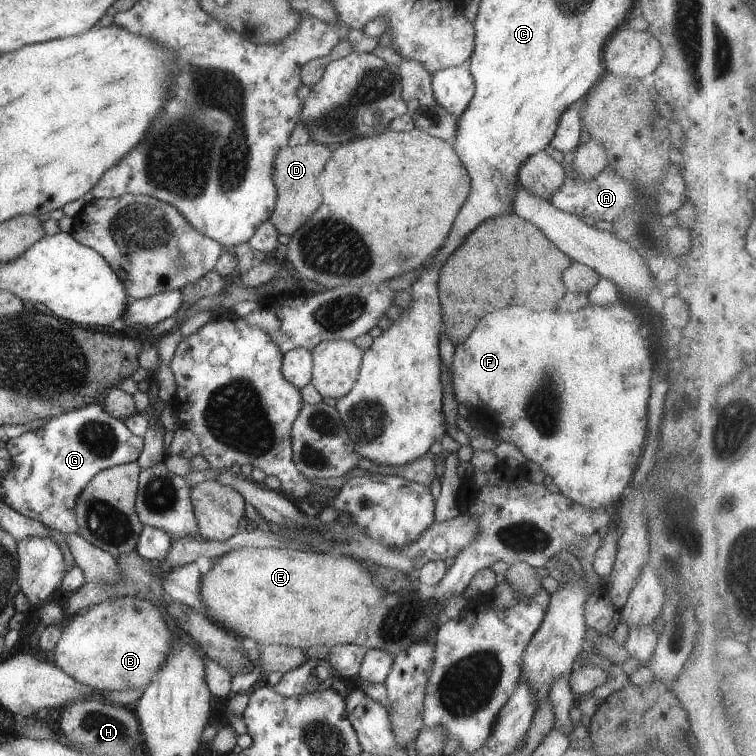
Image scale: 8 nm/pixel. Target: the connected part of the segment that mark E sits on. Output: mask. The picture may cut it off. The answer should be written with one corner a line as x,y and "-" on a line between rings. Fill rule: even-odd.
244,546
244,548
230,550
229,554
222,554
220,558
213,559
208,572
200,576
200,600
204,602
204,608
208,608
208,616
214,619
218,626
221,626
229,633
236,634
236,636
246,639
249,643
258,644
260,650
266,648
266,646
287,646
308,649
310,646
333,647
336,645
356,644
366,651
370,649
388,650
388,652
395,657
396,654
408,650
412,644
426,640
438,626
443,625
448,620
448,616
442,614
442,608
440,608
440,606
436,606
436,604
432,604
430,600
424,600
424,598
420,596
418,586
419,584
414,584
414,588
408,586
406,590
400,590
400,592
388,592
388,590
380,588
380,586
374,582
372,572
370,572
368,568
364,568
360,562
356,562
356,560
352,560
352,558
345,557
344,555
338,557
287,548
250,548

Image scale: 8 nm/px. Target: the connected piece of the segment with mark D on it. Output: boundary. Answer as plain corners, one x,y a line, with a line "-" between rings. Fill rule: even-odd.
310,139
306,144
286,145
273,162
272,180
277,190
277,199
269,221
276,227
279,234
292,236
298,228
304,226
304,222
316,212
322,204
322,195
319,191
318,178
328,159
332,156
333,147
318,144

